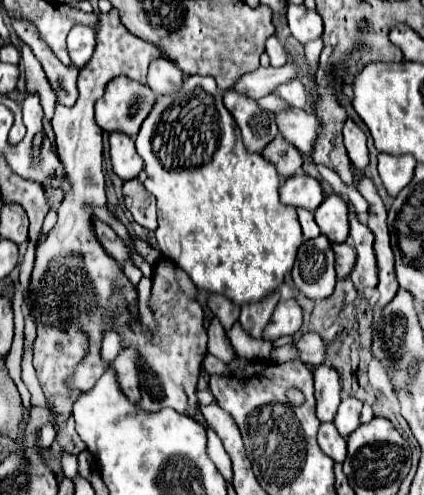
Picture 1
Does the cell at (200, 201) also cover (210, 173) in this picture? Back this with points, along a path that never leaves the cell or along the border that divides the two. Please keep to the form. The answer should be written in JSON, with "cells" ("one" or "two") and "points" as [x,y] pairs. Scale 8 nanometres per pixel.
{"cells":"one","points":[[206,187]]}

